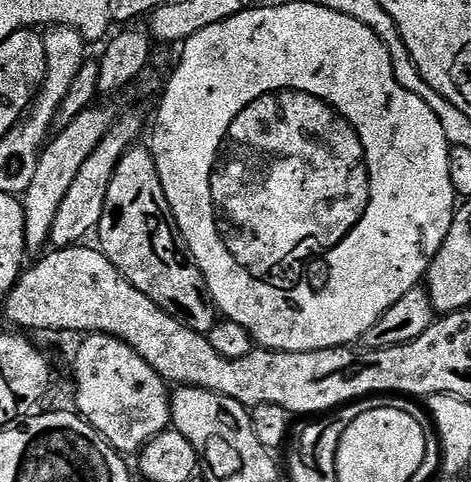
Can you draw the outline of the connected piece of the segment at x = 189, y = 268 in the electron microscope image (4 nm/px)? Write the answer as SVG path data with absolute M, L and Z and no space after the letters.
M135 146L130 148L120 158L120 166L116 166L116 174L112 174L112 182L108 182L108 198L104 198L104 214L100 218L96 229L97 247L120 270L122 277L136 290L140 290L160 310L164 310L176 322L188 326L188 330L194 330L208 334L212 326L217 324L220 316L216 311L210 292L204 282L204 274L196 266L196 262L190 257L190 251L186 248L186 240L174 221L172 210L168 206L168 198L164 194L164 186L160 182L160 174L156 170L154 155L149 147Z

